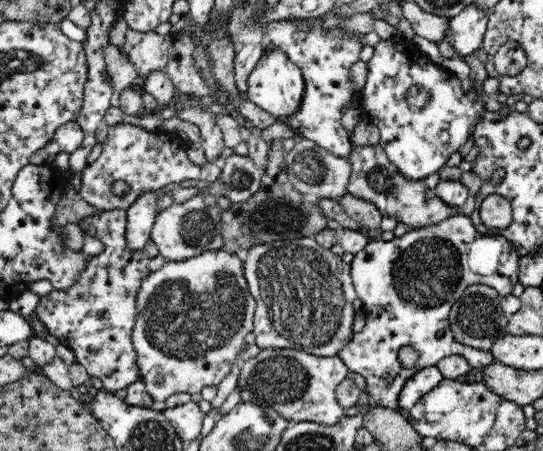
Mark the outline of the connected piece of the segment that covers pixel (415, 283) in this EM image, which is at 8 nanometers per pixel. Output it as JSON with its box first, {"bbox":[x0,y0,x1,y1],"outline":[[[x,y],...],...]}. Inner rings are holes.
{"bbox":[338,212,520,410],"outline":[[[462,212],[441,221],[437,225],[423,229],[409,230],[401,237],[395,236],[391,240],[369,242],[359,253],[353,255],[350,263],[351,281],[357,298],[363,303],[364,328],[354,333],[348,345],[338,353],[345,366],[363,376],[367,382],[366,392],[369,401],[375,406],[398,410],[398,396],[405,381],[425,367],[435,366],[441,359],[450,356],[461,356],[470,365],[470,368],[485,368],[496,360],[490,351],[462,345],[455,341],[449,332],[447,315],[456,300],[469,284],[481,284],[495,288],[501,296],[511,293],[513,285],[517,285],[520,270],[519,250],[498,233],[479,233],[469,215]],[[403,346],[415,347],[419,352],[419,361],[413,369],[404,369],[398,362],[398,350]]]}

